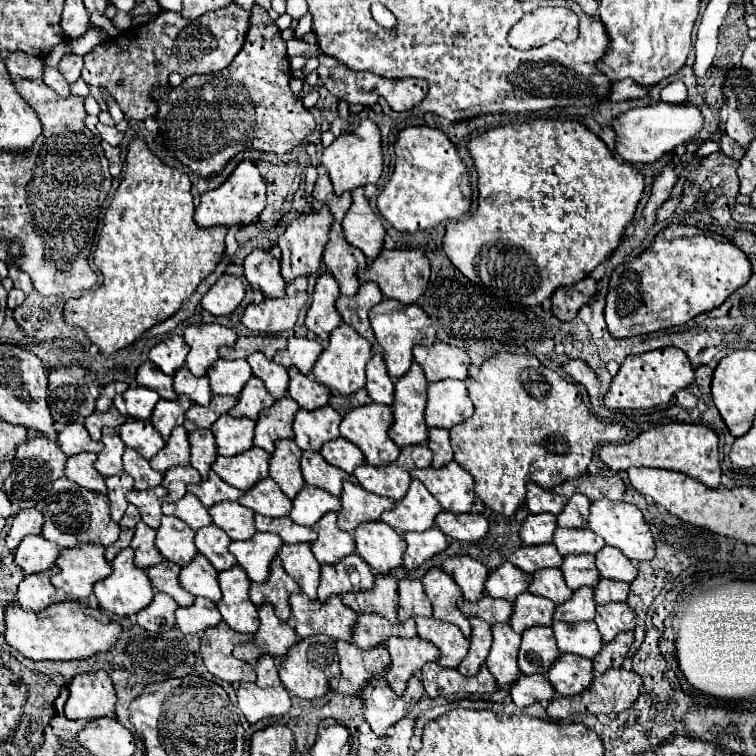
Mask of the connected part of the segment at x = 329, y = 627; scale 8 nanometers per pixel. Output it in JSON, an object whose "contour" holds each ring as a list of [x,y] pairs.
{"contour":[[[298,591],[290,595],[290,607],[298,621],[296,633],[300,637],[324,633],[332,639],[344,639],[352,643],[350,629],[356,623],[356,613],[348,609],[340,597],[330,597],[326,603],[322,603]]]}

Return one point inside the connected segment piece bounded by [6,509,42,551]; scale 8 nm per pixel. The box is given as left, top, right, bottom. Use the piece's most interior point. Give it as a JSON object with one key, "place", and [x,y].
{"place":[28,521]}

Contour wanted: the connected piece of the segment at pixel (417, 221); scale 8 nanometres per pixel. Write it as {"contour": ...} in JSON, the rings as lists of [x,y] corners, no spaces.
{"contour":[[[428,125],[406,127],[398,133],[394,151],[394,175],[378,197],[378,209],[394,229],[424,231],[442,221],[462,219],[470,213],[470,171],[446,133]]]}

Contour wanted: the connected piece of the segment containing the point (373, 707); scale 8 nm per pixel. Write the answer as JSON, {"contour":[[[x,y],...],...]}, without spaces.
{"contour":[[[384,675],[374,677],[360,691],[360,697],[364,701],[364,717],[370,723],[372,731],[380,737],[386,735],[386,729],[390,725],[406,717],[422,695],[424,695],[424,687],[418,677],[412,677],[412,681],[408,681],[400,697],[392,693],[392,687],[388,685],[388,681],[384,681]]]}

